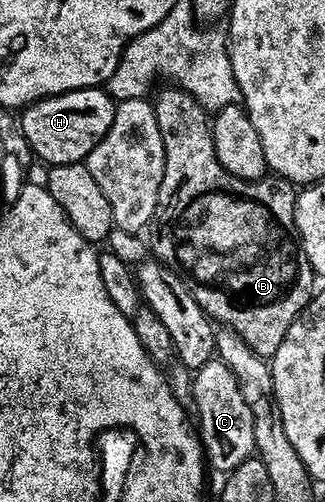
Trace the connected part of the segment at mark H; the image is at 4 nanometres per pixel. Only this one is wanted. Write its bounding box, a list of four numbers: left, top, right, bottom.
[18,87,117,166]

